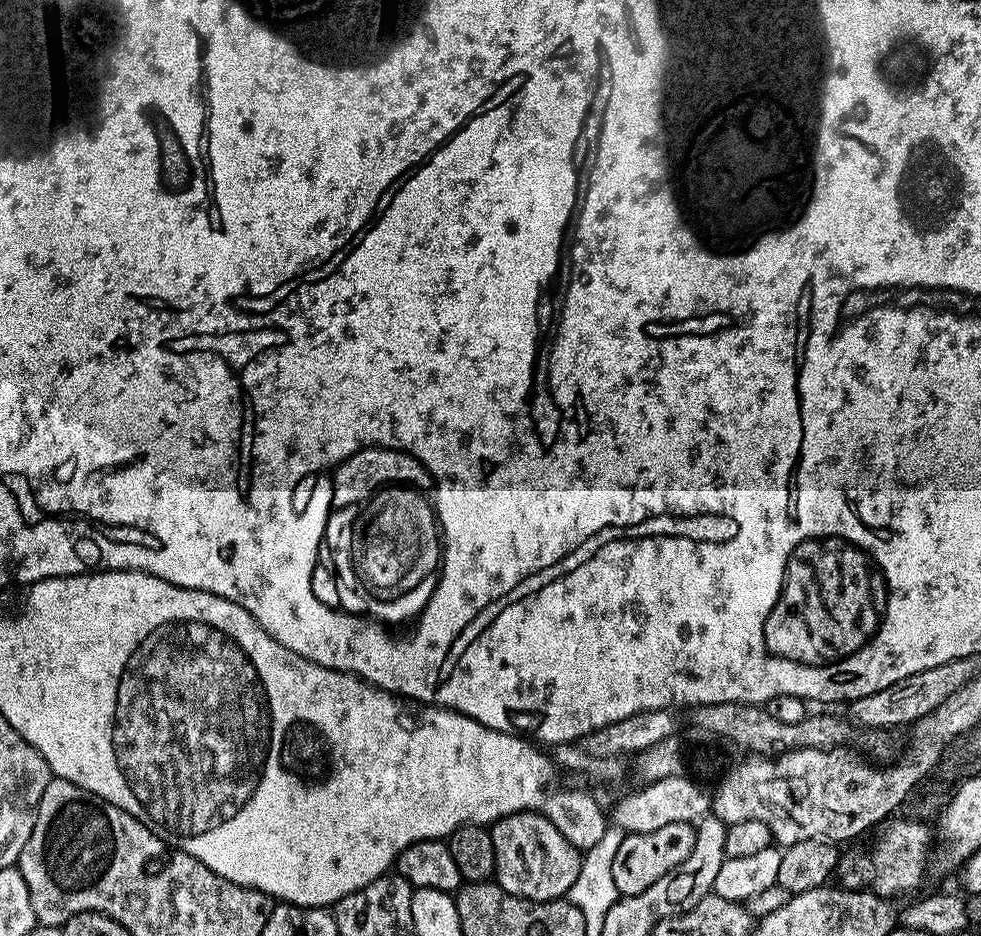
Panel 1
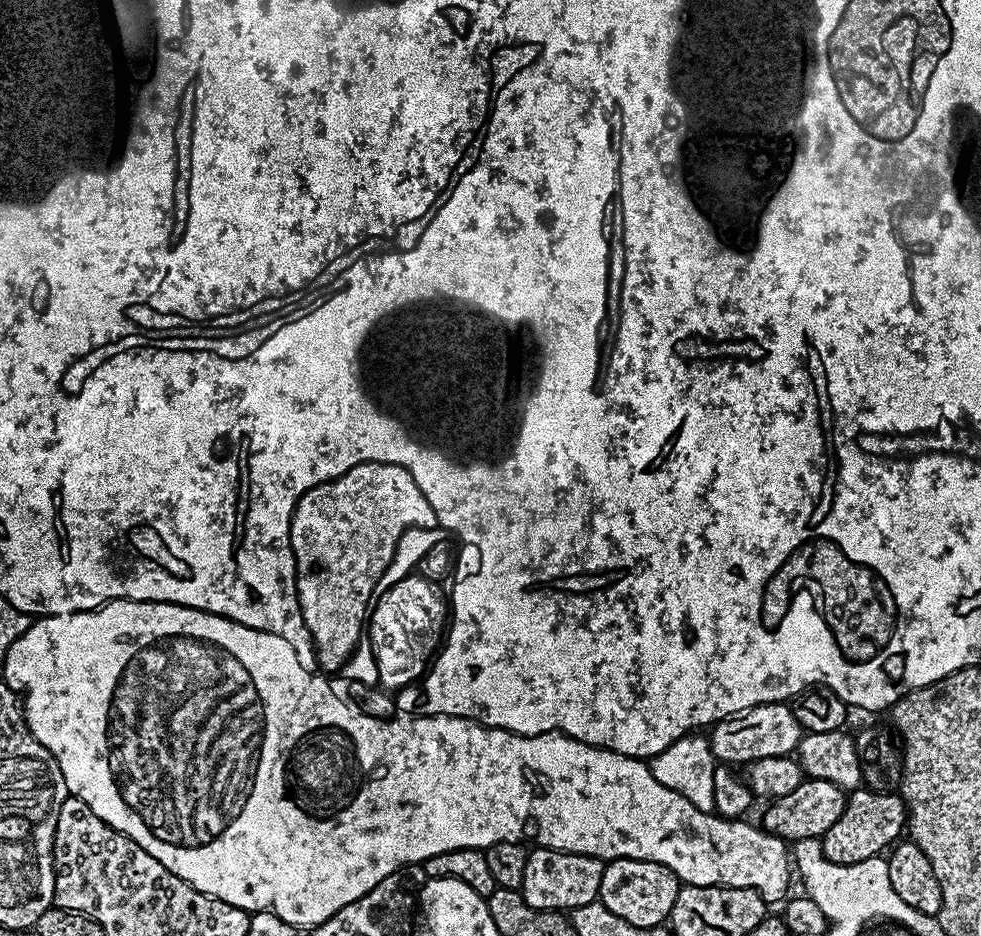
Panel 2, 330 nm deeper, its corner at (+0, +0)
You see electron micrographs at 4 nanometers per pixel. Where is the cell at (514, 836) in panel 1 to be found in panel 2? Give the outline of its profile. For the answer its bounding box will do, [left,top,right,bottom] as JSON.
[519,846,605,910]

